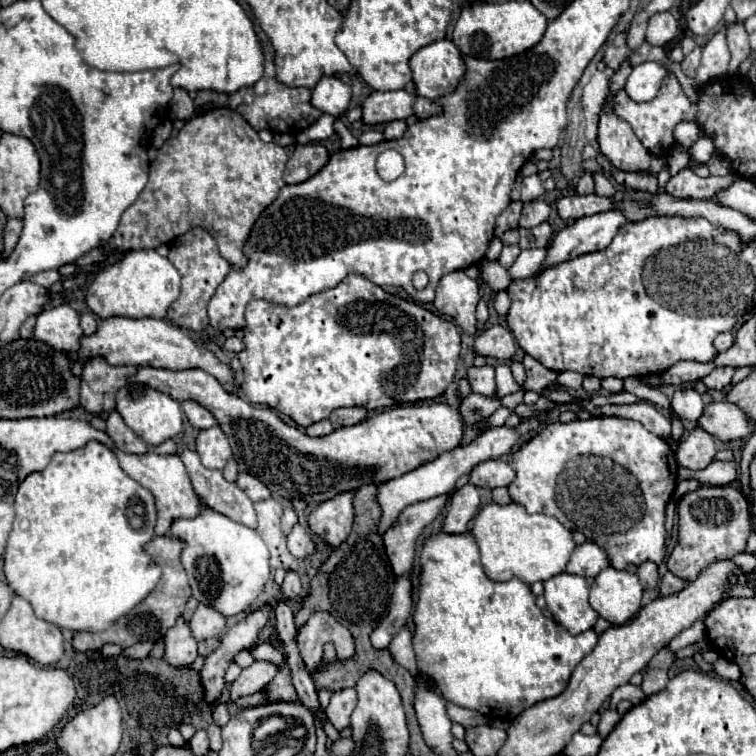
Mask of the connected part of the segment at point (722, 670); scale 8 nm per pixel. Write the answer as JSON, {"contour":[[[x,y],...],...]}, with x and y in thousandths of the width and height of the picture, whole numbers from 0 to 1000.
{"contour":[[[952,869],[942,882],[944,882],[944,888],[947,888],[952,896],[958,896],[958,898],[976,901],[976,896],[979,896],[976,882],[974,882],[968,874],[963,874],[963,872],[955,872],[955,869]]]}

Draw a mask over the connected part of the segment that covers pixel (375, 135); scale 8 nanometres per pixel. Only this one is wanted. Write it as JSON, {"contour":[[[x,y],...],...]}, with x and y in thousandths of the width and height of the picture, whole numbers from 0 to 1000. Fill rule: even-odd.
{"contour":[[[487,171],[476,181],[476,192],[497,192],[503,187],[508,187],[508,179],[503,173],[497,173],[497,171]]]}

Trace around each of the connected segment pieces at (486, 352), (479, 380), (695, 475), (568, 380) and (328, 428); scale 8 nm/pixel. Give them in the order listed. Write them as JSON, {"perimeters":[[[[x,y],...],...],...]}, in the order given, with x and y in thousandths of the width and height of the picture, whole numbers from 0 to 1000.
{"perimeters":[[[[653,430],[632,443],[627,454],[627,464],[640,472],[669,478],[683,470],[683,454],[680,454],[677,440],[667,430]]],[[[638,483],[638,485],[619,485],[616,491],[616,499],[622,504],[622,512],[624,517],[630,520],[638,520],[638,522],[651,522],[653,515],[656,515],[656,507],[653,507],[653,488],[648,483]]],[[[944,610],[929,623],[913,623],[907,618],[899,618],[897,628],[899,634],[923,634],[931,642],[966,642],[976,631],[971,610]]],[[[746,491],[746,493],[738,496],[738,507],[746,509],[746,512],[751,512],[751,515],[757,515],[757,517],[767,515],[770,504],[772,504],[772,499],[767,493],[759,493],[759,491]]],[[[429,554],[429,557],[421,557],[421,560],[410,562],[410,565],[405,567],[405,575],[410,575],[410,578],[426,578],[426,575],[434,575],[434,573],[439,573],[439,570],[442,570],[439,560],[437,560],[434,554]]]]}

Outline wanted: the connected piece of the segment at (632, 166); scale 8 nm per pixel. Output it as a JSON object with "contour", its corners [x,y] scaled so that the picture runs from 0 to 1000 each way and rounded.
{"contour":[[[828,78],[828,81],[820,86],[820,91],[810,99],[810,104],[807,104],[807,120],[804,120],[802,136],[799,136],[796,147],[794,147],[794,160],[791,160],[791,192],[794,192],[794,200],[799,202],[799,208],[802,208],[815,224],[820,224],[820,226],[862,226],[862,229],[870,229],[870,226],[878,221],[881,210],[865,210],[865,205],[860,205],[860,202],[849,194],[847,184],[839,179],[833,163],[828,163],[825,157],[820,157],[820,155],[812,149],[812,128],[815,128],[815,123],[817,123],[820,118],[825,118],[833,94],[836,94],[836,86],[833,86],[833,81]]]}

